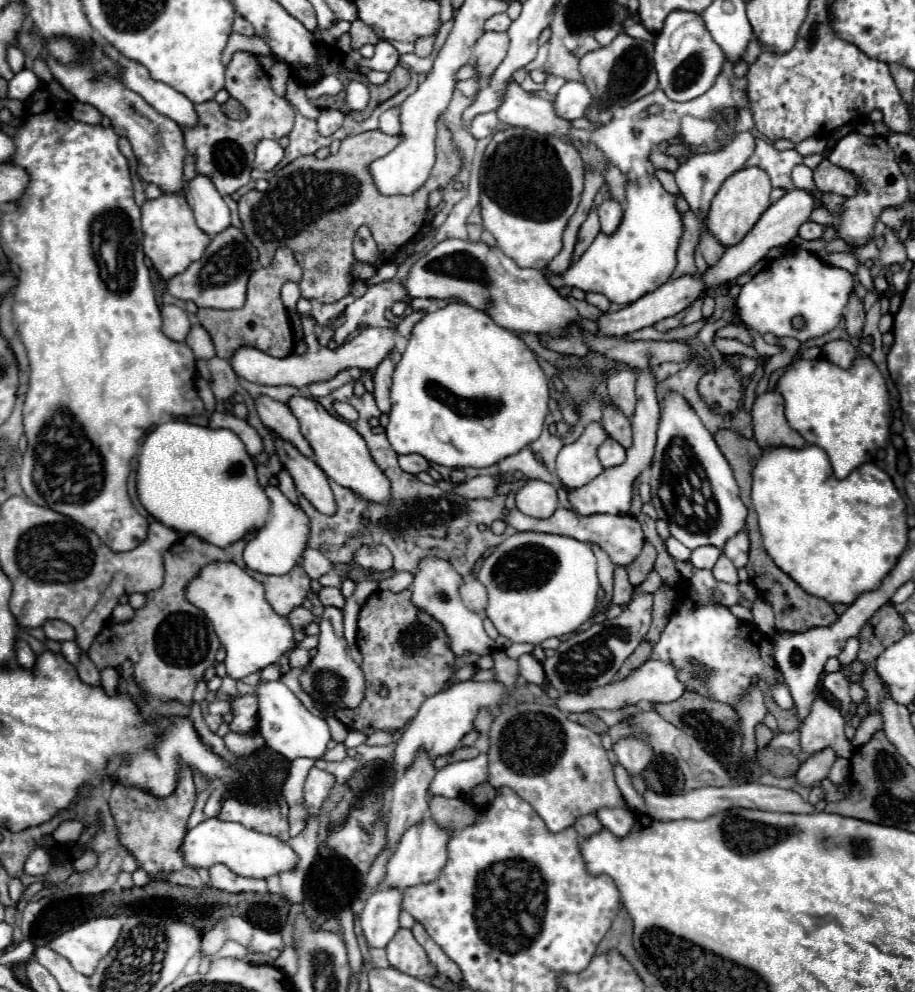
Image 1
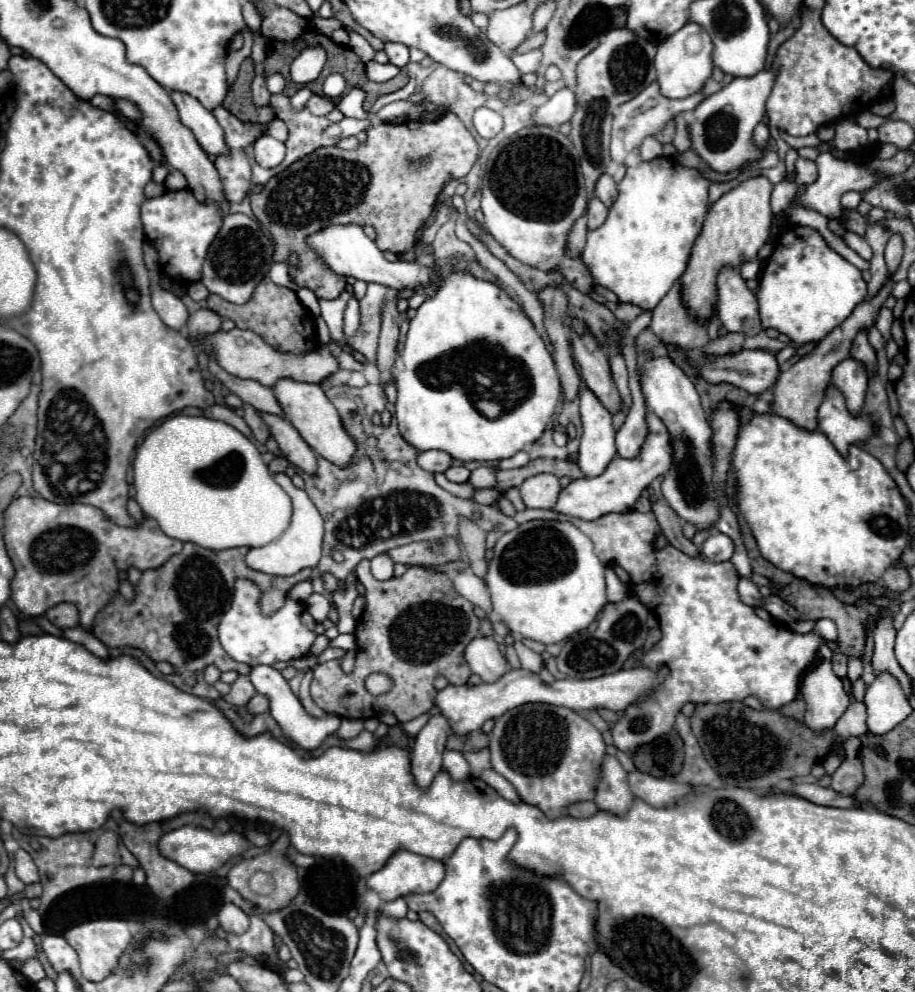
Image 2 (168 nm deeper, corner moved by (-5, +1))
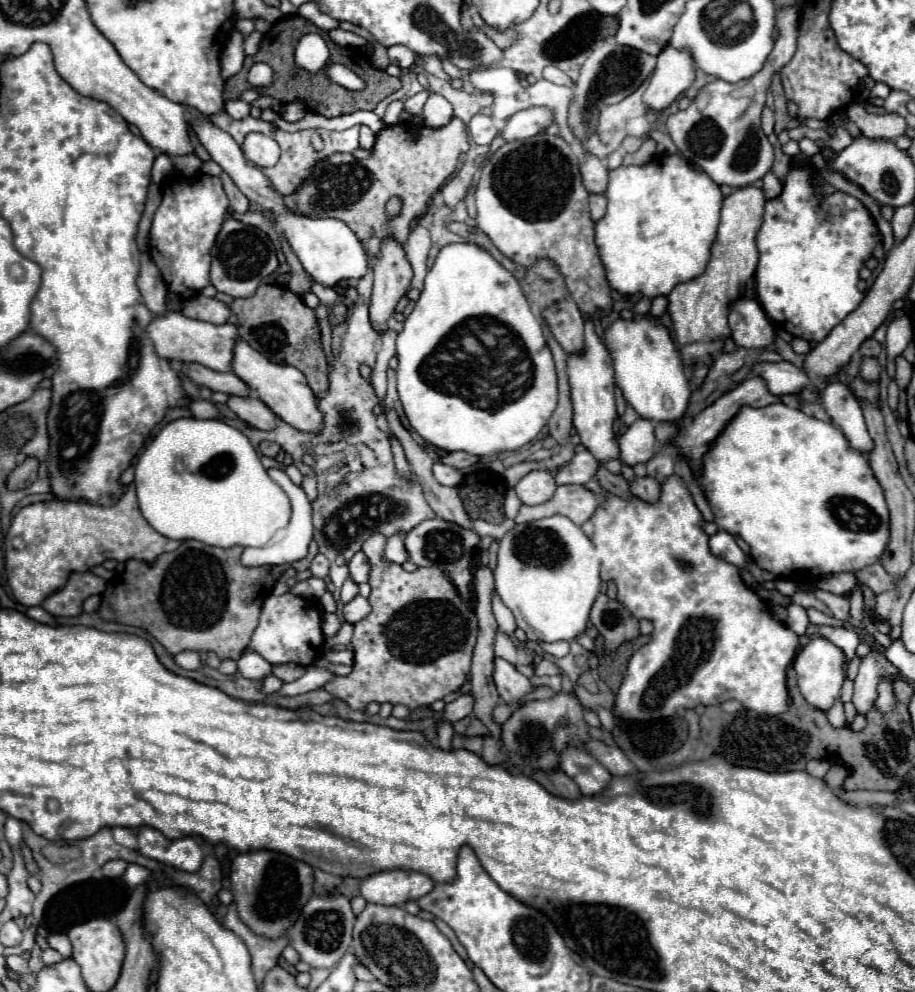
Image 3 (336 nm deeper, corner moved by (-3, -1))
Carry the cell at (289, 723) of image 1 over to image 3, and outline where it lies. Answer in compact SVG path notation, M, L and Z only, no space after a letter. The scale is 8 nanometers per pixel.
M247 652L247 654L243 654L243 656L239 658L237 666L239 666L239 672L241 672L245 678L253 680L253 682L263 680L263 678L267 678L267 676L271 674L271 664L269 664L265 658L261 658L257 652Z

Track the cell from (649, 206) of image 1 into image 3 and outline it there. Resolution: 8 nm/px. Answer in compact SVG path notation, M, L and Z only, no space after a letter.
M661 154L653 162L647 162L643 166L619 166L619 168L611 170L609 188L607 188L605 196L607 196L607 214L595 224L595 244L599 246L599 256L601 256L601 262L605 268L605 276L613 290L617 290L619 294L643 294L647 298L657 298L657 296L667 296L679 282L687 282L687 280L703 274L703 270L709 262L709 256L711 256L709 250L715 240L715 232L717 232L717 224L719 224L719 210L721 210L721 202L723 202L723 194L721 194L719 186L705 172L697 172L687 160L683 160L679 156Z

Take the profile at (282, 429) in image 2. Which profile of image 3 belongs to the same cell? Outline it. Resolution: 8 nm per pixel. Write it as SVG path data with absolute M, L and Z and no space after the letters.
M231 396L227 406L249 426L259 428L259 430L273 430L277 426L277 416L271 412L267 404L263 404L259 398L239 398Z

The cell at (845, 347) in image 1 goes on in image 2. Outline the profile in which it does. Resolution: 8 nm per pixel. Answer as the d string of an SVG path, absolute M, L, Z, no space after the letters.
M853 358L843 360L833 370L831 384L843 394L847 410L853 416L859 416L863 410L867 382L869 382L869 376L865 376L865 368L861 368L861 364L857 364L857 360L853 360Z

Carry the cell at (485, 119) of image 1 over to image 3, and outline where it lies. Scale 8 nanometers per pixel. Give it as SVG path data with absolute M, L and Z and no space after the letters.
M477 114L469 122L469 136L477 144L491 144L493 138L497 136L497 132L499 132L497 124L487 114Z

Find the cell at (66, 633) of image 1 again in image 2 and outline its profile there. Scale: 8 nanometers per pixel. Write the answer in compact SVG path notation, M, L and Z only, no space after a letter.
M61 602L45 612L45 616L59 628L75 628L79 626L79 610L71 602Z

